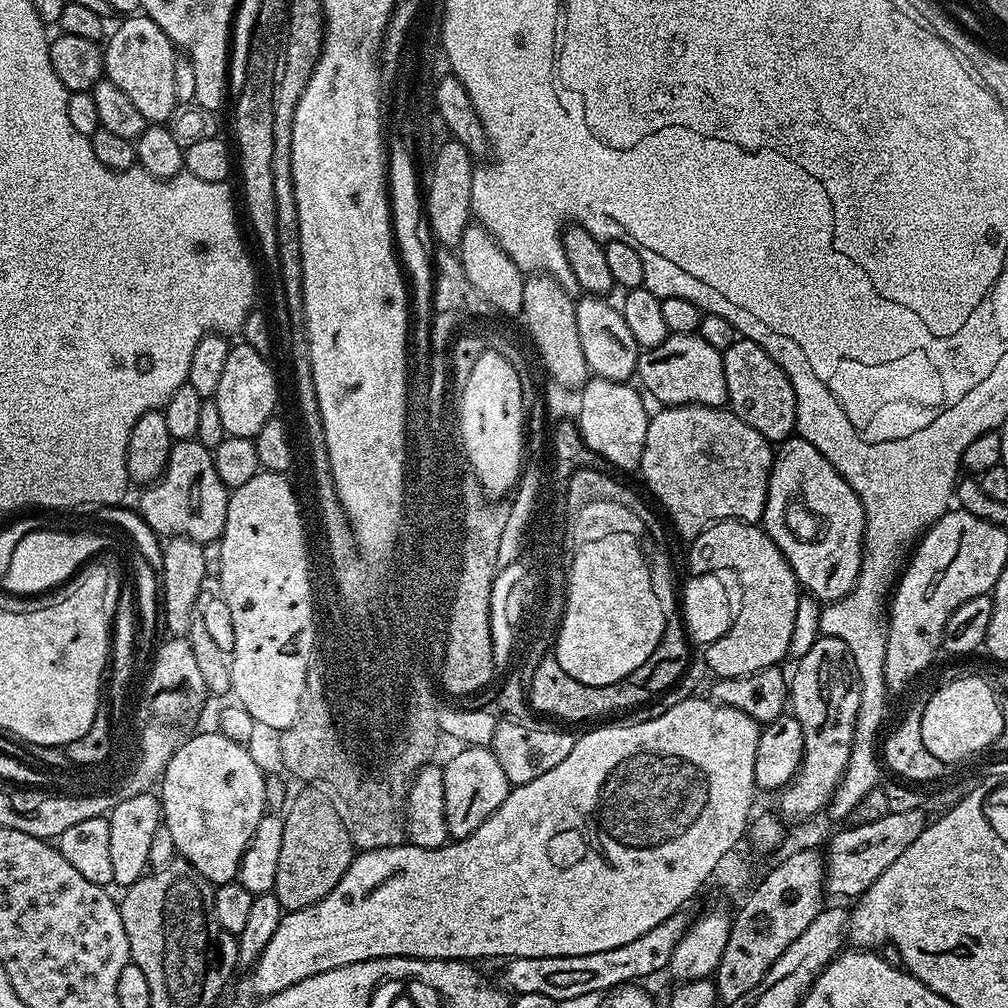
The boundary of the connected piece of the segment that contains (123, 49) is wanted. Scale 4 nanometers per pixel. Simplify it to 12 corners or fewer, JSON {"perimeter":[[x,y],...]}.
{"perimeter":[[132,14],[102,48],[104,76],[154,124],[178,103],[171,38]]}

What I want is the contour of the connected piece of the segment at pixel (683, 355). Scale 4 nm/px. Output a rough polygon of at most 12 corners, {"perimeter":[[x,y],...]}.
{"perimeter":[[699,334],[643,349],[660,406],[728,403],[724,357]]}

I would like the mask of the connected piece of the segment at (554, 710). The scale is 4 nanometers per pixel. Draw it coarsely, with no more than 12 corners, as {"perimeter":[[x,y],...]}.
{"perimeter":[[546,660],[538,713],[580,724],[647,705],[642,686],[585,683]]}

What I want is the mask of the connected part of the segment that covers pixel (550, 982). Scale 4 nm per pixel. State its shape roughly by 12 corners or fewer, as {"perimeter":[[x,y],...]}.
{"perimeter":[[675,912],[614,950],[511,957],[503,987],[562,1001],[663,973],[688,929]]}

